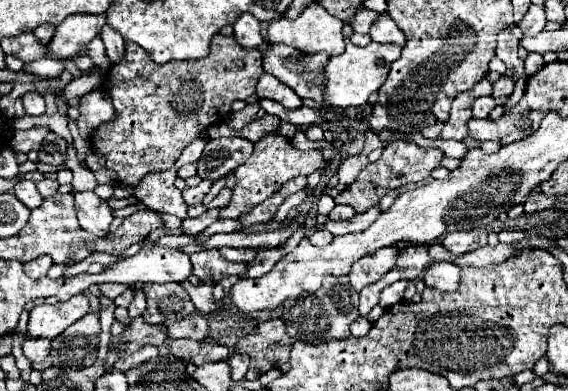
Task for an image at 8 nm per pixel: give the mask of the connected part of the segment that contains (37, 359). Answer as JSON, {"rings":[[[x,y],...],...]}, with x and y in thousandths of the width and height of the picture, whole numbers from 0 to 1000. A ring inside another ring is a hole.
{"rings":[[[65,867],[65,872],[44,872],[40,903],[55,928],[72,928],[90,898],[90,872],[83,867]]]}

